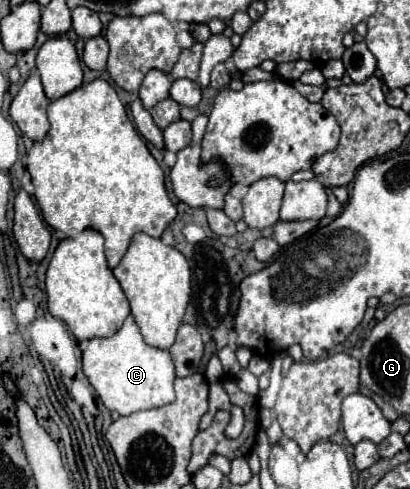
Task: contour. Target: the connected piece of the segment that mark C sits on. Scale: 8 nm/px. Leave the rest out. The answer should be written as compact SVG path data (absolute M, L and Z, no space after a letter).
M131 315L115 335L89 339L87 347L83 349L83 373L99 393L103 405L117 415L131 415L135 411L163 407L175 399L175 363L169 351L147 345Z

